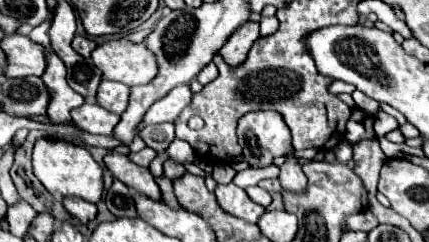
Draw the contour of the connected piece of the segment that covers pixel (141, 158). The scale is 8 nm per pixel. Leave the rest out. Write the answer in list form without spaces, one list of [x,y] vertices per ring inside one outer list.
[[[145,147],[143,151],[139,151],[139,153],[131,153],[129,157],[131,157],[133,163],[137,163],[137,165],[141,165],[141,167],[149,167],[149,163],[155,159],[155,153],[153,153],[153,149]]]

